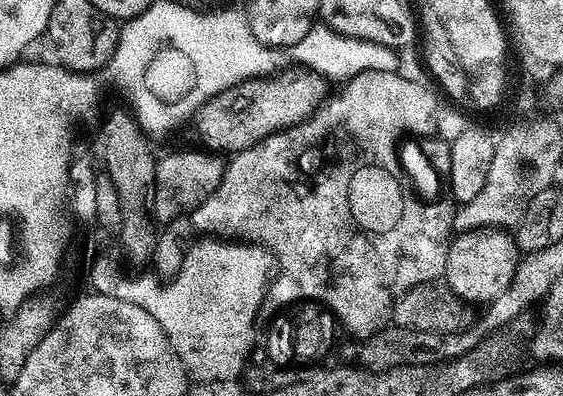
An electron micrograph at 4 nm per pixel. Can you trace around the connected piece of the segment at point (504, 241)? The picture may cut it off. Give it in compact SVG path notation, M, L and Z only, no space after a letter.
M472 230L469 233L459 233L453 236L448 246L443 280L447 288L461 301L484 307L488 302L498 299L498 295L502 295L506 287L510 287L510 279L514 279L517 260L518 250L511 232Z

